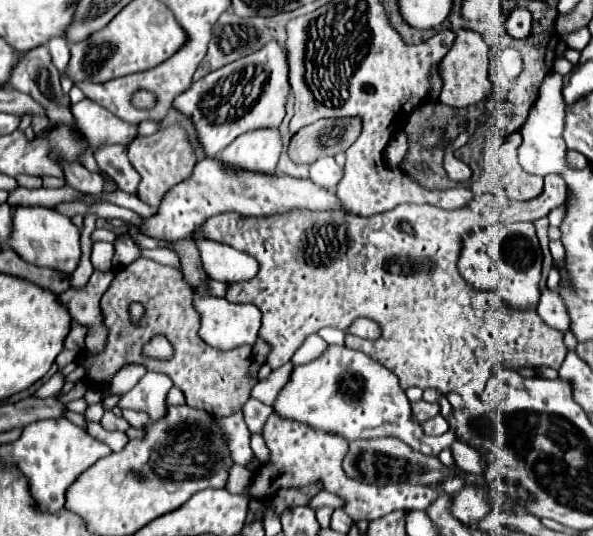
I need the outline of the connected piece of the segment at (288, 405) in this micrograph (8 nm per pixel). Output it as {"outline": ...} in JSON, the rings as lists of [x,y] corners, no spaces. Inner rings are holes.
{"outline":[[[329,346],[321,358],[305,366],[297,366],[291,380],[277,396],[273,410],[313,428],[341,434],[349,442],[361,438],[395,436],[425,456],[439,456],[439,452],[455,440],[453,432],[448,431],[439,438],[425,436],[421,426],[411,420],[411,404],[397,376],[367,354],[345,346]]]}

